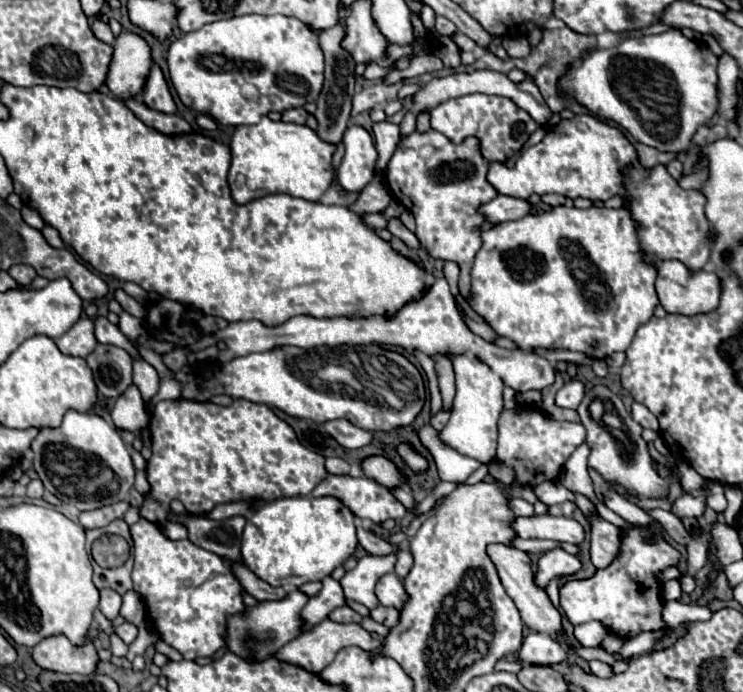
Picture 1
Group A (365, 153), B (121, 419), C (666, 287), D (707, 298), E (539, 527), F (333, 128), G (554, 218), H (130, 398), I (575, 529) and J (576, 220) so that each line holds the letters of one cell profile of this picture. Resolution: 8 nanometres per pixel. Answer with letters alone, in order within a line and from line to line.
A
B H
C D
E I
F
G J

